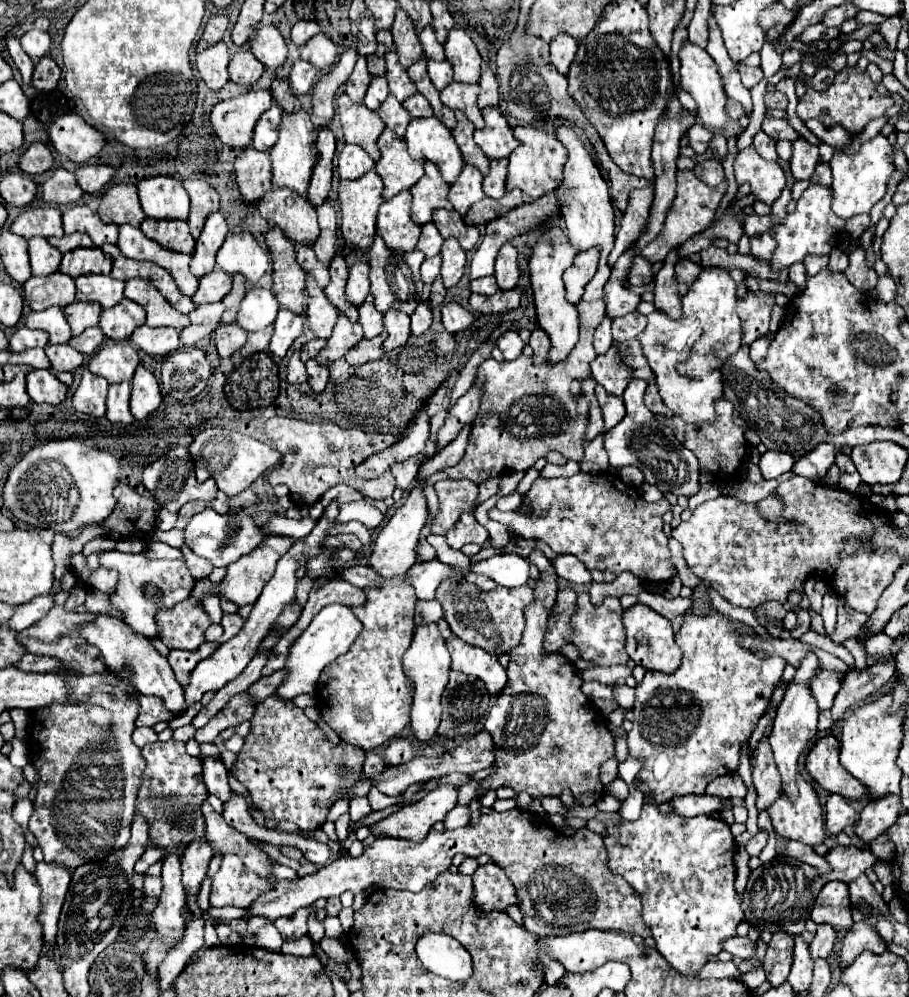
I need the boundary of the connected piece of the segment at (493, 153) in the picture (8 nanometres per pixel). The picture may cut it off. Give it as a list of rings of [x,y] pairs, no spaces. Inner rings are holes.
[[[484,108],[482,116],[486,122],[486,128],[474,132],[474,142],[482,148],[482,152],[490,160],[508,158],[518,146],[518,140],[514,138],[500,108]]]

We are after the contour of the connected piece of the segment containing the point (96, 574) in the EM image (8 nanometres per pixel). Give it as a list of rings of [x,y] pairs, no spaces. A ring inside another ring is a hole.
[[[100,566],[94,572],[90,572],[86,584],[96,588],[96,590],[102,590],[106,594],[112,594],[114,588],[116,588],[116,578],[118,578],[118,574],[114,570],[108,570],[108,568]]]

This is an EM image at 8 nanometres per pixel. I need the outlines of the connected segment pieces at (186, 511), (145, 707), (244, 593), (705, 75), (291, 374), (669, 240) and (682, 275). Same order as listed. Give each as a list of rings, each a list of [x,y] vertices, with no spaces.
[[[195,501],[185,504],[178,512],[178,519],[175,527],[184,529],[195,514],[205,510],[207,507],[210,507],[206,506],[206,504],[208,504],[206,501]]]
[[[136,694],[138,702],[140,702],[140,714],[136,720],[136,726],[156,726],[158,722],[168,722],[174,716],[164,708],[162,700],[156,696],[144,696],[144,694]]]
[[[268,536],[264,538],[264,542],[250,554],[242,556],[240,560],[236,560],[234,564],[228,566],[228,574],[226,578],[216,586],[212,584],[208,578],[202,578],[202,580],[196,580],[196,586],[192,590],[192,598],[196,600],[198,606],[202,606],[202,598],[204,594],[214,594],[214,596],[222,596],[238,606],[244,606],[244,604],[254,604],[262,592],[262,588],[266,586],[266,580],[270,580],[270,576],[274,574],[274,568],[276,568],[276,562],[280,560],[280,556],[292,546],[292,538],[288,536]]]
[[[684,42],[684,46],[678,52],[678,60],[680,60],[680,86],[696,100],[698,116],[702,118],[704,126],[714,128],[714,132],[718,132],[718,128],[722,128],[726,124],[728,116],[726,116],[726,108],[724,108],[726,92],[724,92],[722,76],[718,72],[716,62],[704,48],[700,48],[692,42]]]
[[[294,352],[290,362],[288,362],[288,378],[286,378],[290,384],[302,384],[308,380],[306,376],[306,368],[304,368],[304,362],[300,360],[300,354]]]
[[[678,170],[676,182],[678,182],[676,198],[672,200],[672,206],[666,214],[666,224],[664,224],[662,232],[654,238],[654,242],[650,242],[650,244],[646,244],[646,248],[642,248],[642,256],[650,262],[662,262],[672,248],[680,246],[686,238],[690,238],[698,232],[704,232],[712,224],[714,212],[716,212],[722,196],[726,194],[726,188],[728,188],[726,182],[720,184],[720,186],[714,186],[714,188],[702,184],[702,180],[696,178],[694,170]]]
[[[680,260],[676,264],[676,280],[678,280],[678,296],[686,294],[686,290],[690,288],[690,284],[694,282],[694,278],[698,278],[698,272],[700,272],[700,266],[690,262],[690,260]]]

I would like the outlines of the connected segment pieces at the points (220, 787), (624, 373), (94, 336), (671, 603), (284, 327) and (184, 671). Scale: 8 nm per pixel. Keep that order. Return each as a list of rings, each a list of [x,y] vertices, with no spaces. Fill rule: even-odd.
[[[204,758],[204,782],[210,794],[218,796],[222,802],[230,800],[232,788],[228,784],[228,772],[224,772],[224,764],[214,758]]]
[[[598,356],[594,362],[592,362],[592,376],[596,378],[596,382],[600,386],[606,388],[608,394],[616,394],[616,396],[622,396],[624,388],[628,386],[628,380],[630,378],[650,378],[652,376],[652,370],[648,368],[648,364],[644,362],[642,364],[644,370],[636,372],[636,370],[630,370],[628,364],[620,364],[616,358],[608,358],[608,356]]]
[[[94,326],[94,328],[86,328],[80,336],[70,338],[68,342],[70,342],[70,346],[76,348],[78,352],[90,356],[90,354],[94,354],[94,352],[104,344],[104,334],[102,334],[102,330],[100,330],[98,326]]]
[[[683,586],[680,591],[680,597],[683,598],[672,598],[672,600],[668,600],[668,598],[664,598],[664,596],[660,596],[660,594],[650,594],[650,592],[642,592],[640,596],[638,596],[638,600],[640,600],[640,604],[646,604],[646,606],[650,606],[652,610],[656,610],[658,614],[662,614],[664,618],[668,618],[668,620],[674,620],[676,616],[680,616],[680,614],[686,614],[690,608],[694,608],[694,612],[706,612],[706,608],[702,608],[702,604],[698,604],[698,600],[692,600],[690,598],[693,594],[693,590],[686,586]]]
[[[280,310],[274,320],[274,336],[270,340],[270,354],[274,358],[284,358],[292,342],[302,334],[304,316],[294,316],[290,310]]]
[[[204,642],[198,650],[194,652],[186,652],[186,650],[172,650],[168,656],[168,662],[178,678],[178,682],[186,688],[186,684],[190,682],[190,672],[196,668],[196,664],[204,658],[208,658],[214,650],[218,648],[218,644],[214,642]]]

